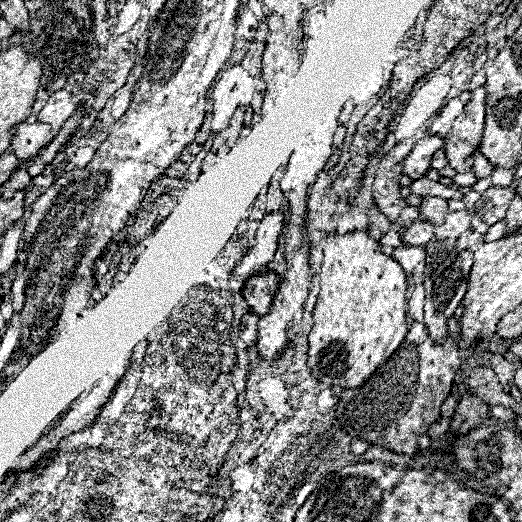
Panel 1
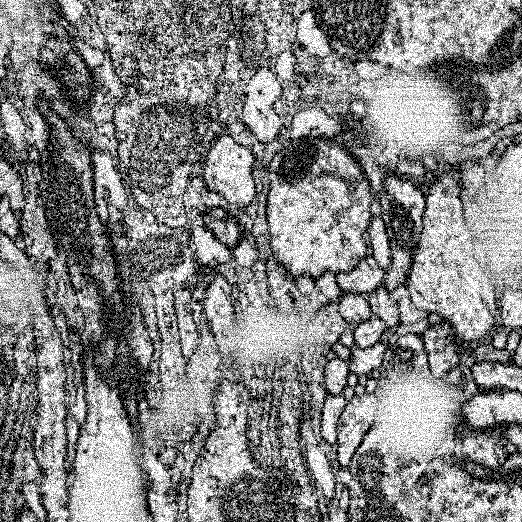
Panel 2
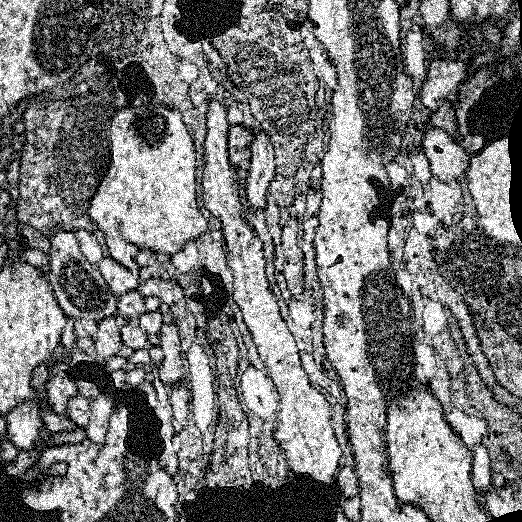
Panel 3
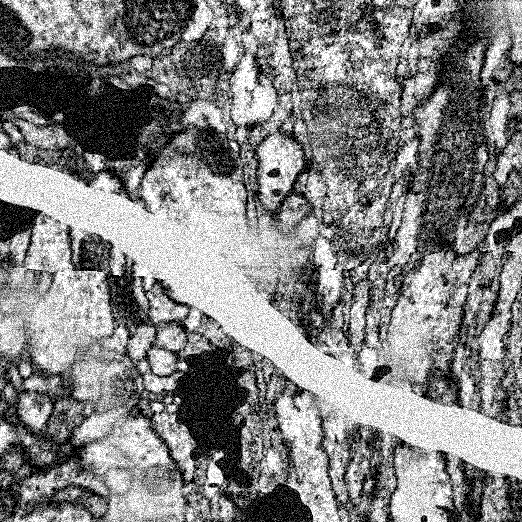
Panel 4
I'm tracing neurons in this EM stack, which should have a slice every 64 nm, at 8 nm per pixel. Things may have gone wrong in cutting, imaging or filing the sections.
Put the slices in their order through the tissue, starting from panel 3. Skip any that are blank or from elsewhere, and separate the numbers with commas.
3, 1, 4, 2

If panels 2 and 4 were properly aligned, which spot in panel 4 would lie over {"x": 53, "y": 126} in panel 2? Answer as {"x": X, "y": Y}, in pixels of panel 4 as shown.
{"x": 463, "y": 101}

